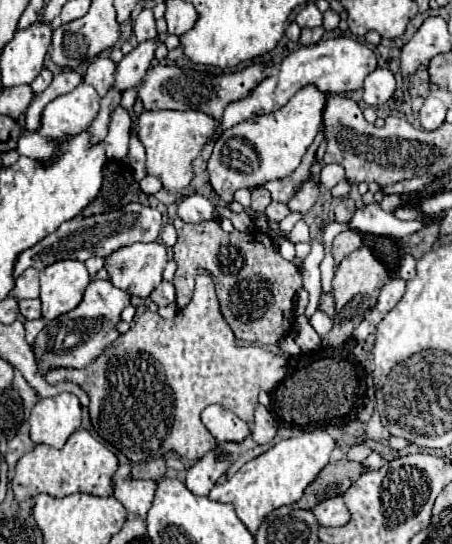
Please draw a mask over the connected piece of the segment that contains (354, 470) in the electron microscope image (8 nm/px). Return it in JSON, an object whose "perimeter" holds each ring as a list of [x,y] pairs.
{"perimeter":[[[348,458],[330,462],[328,466],[322,468],[318,478],[304,490],[304,496],[296,502],[296,506],[304,510],[312,510],[316,504],[328,498],[344,496],[348,486],[352,486],[364,472],[366,472],[364,464],[352,462]]]}

